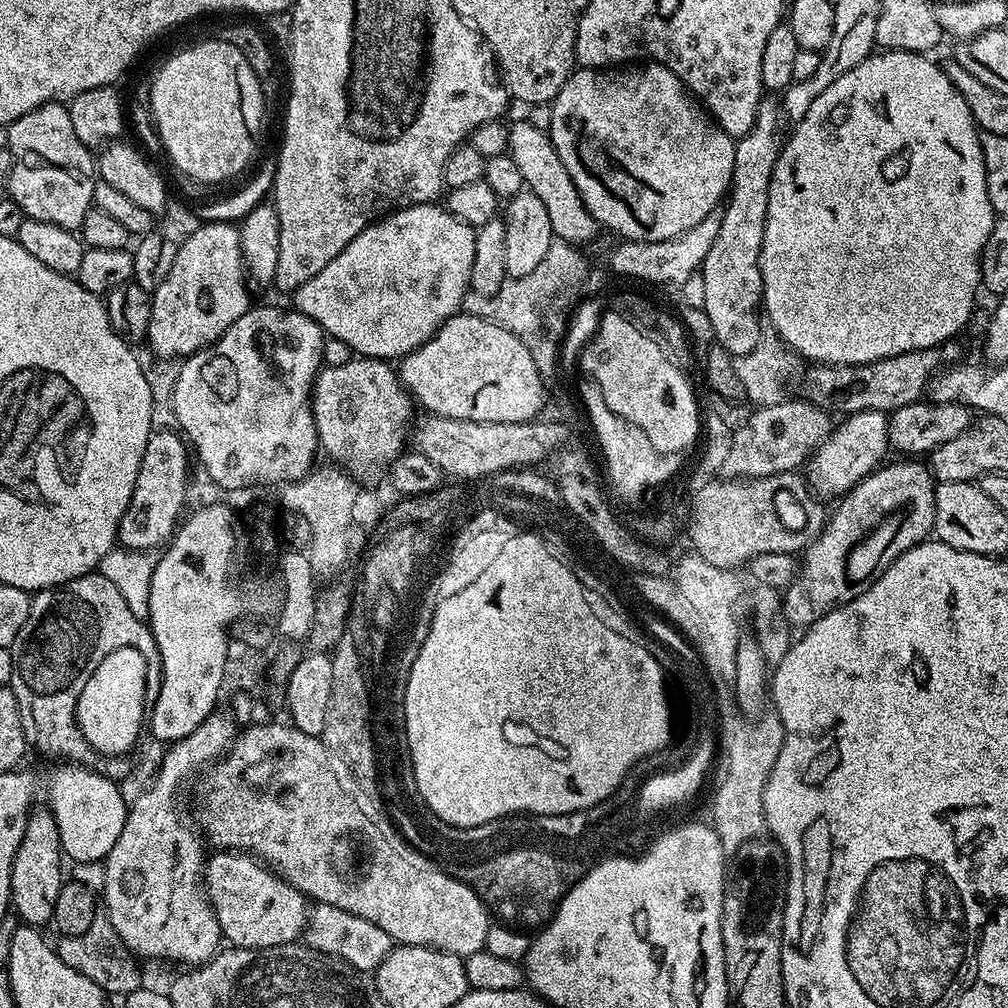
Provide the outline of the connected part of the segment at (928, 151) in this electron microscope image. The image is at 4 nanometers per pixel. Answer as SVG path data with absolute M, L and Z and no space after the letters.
M884 50L884 51L881 51L881 52L880 52L880 53L879 53L879 54L873 54L873 55L870 55L870 56L867 56L867 58L866 58L866 59L864 59L864 60L863 60L863 61L862 61L862 62L858 62L858 66L854 66L854 70L846 70L846 74L842 74L842 78L837 78L837 80L836 80L836 81L834 81L834 82L830 82L830 86L826 86L826 90L822 90L822 94L818 94L818 99L816 99L816 101L814 101L814 102L813 102L813 104L812 104L812 105L811 105L811 106L810 106L810 110L806 110L806 114L805 114L805 115L804 115L804 117L802 117L802 119L800 119L800 120L797 120L797 121L795 121L795 124L794 124L794 127L793 127L793 128L796 128L796 129L794 129L794 130L793 130L793 132L792 132L792 137L790 137L790 138L789 138L789 140L788 140L788 137L787 137L787 139L785 139L785 140L784 140L784 141L783 141L783 144L782 144L782 147L781 147L781 149L780 149L780 157L779 157L779 158L778 158L778 162L777 162L777 163L776 163L776 165L775 165L775 166L774 166L774 170L773 170L773 171L772 171L772 177L771 177L771 178L770 178L770 190L769 190L769 191L768 191L768 209L767 209L767 210L766 210L766 230L765 230L765 231L764 231L764 241L763 241L763 242L762 242L762 250L761 250L761 251L760 251L760 273L761 273L761 274L762 274L762 286L763 286L763 287L764 287L764 298L763 298L763 301L762 301L762 308L763 308L763 311L764 311L764 312L765 312L765 313L766 313L766 320L767 320L767 323L768 323L768 320L769 320L769 322L770 322L770 323L772 323L772 328L773 328L773 330L774 330L774 331L776 331L776 332L777 332L777 333L776 333L776 332L773 332L773 333L775 333L775 335L776 335L776 336L777 336L777 337L779 337L779 339L780 339L780 340L781 340L781 341L783 341L783 343L784 343L784 344L785 344L785 345L787 345L787 347L788 347L788 348L789 348L789 349L791 349L791 351L792 351L792 352L793 352L793 353L796 353L796 352L801 352L801 354L802 354L802 355L804 355L804 356L805 356L805 358L806 358L806 359L808 359L808 360L812 360L812 361L808 361L808 362L815 362L815 363L816 363L816 364L817 364L817 365L820 365L820 366L827 366L827 365L830 365L830 364L865 364L865 363L866 363L866 362L874 362L874 361L875 361L875 360L881 360L881 359L882 359L882 358L890 358L890 357L891 357L891 356L893 356L893 355L894 355L894 354L902 354L902 353L903 353L903 352L909 352L909 351L910 351L910 350L922 350L922 349L923 349L923 348L934 348L934 347L937 347L937 346L939 346L939 345L942 345L942 344L947 344L947 343L949 343L949 341L951 341L951 340L952 340L952 339L953 339L953 338L956 338L956 337L952 337L952 336L956 336L956 335L958 335L958 334L959 334L959 332L960 332L960 331L962 331L962 330L963 330L963 328L964 328L964 327L966 327L966 326L967 326L967 324L968 324L968 319L970 319L970 318L971 318L971 316L972 316L972 307L974 307L974 306L975 306L975 304L976 304L976 291L977 291L977 292L978 292L978 293L979 293L979 292L980 292L980 291L981 291L981 288L982 288L982 285L981 285L981 283L980 283L980 252L981 252L981 251L982 251L982 250L983 250L983 249L984 249L984 247L985 247L985 246L986 246L986 242L987 242L987 241L988 241L988 239L989 239L989 238L990 238L990 234L991 234L991 233L992 233L992 227L994 227L994 226L995 226L995 225L996 225L996 222L997 222L997 219L998 219L998 217L997 217L997 214L996 214L996 211L995 211L995 210L993 210L993 209L992 209L992 203L991 203L991 202L990 202L990 198L989 198L989 197L988 197L988 191L987 191L987 190L986 190L986 166L985 166L985 165L984 165L984 155L983 155L983 154L982 154L982 146L981 146L981 145L980 145L980 137L981 137L981 133L980 133L980 132L979 132L979 131L978 131L978 129L977 129L977 126L976 126L976 123L975 123L975 122L974 122L974 118L973 118L973 117L972 117L972 115L971 115L971 114L970 114L970 106L966 106L966 98L962 98L962 94L958 94L958 90L957 90L957 89L956 89L956 87L955 87L955 86L954 86L954 82L950 82L950 78L949 78L949 77L948 77L948 74L947 74L947 71L945 71L945 69L944 69L944 68L943 68L943 67L941 67L941 68L939 68L939 66L938 66L938 65L936 65L936 64L935 64L935 62L934 62L934 61L932 61L932 58L929 58L929 57L928 57L928 56L927 56L927 55L924 55L924 54L921 54L921 53L919 53L919 52L889 52L889 51L887 51L887 50Z

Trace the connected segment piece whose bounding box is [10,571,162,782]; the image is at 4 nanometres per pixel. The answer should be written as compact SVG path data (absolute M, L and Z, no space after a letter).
M99 571L87 572L82 578L74 578L70 582L59 584L56 588L41 588L32 596L30 618L26 618L22 630L18 630L18 638L14 638L10 649L14 662L10 687L18 702L22 734L29 749L37 748L42 755L53 756L53 761L56 762L80 764L91 772L97 772L117 782L130 775L134 765L131 759L128 761L128 758L104 755L92 748L76 722L76 707L86 682L108 654L122 647L133 647L142 654L148 664L149 677L162 677L160 651L152 637L152 629L130 611L130 606L126 606L121 592L107 578L101 576Z

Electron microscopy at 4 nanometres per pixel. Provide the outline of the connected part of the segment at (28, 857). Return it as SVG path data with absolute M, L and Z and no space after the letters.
M36 806L28 814L28 825L22 834L18 854L14 854L14 866L10 874L11 907L15 915L25 925L43 926L51 921L54 902L58 902L58 890L62 883L60 877L60 852L62 845L56 819L47 807Z

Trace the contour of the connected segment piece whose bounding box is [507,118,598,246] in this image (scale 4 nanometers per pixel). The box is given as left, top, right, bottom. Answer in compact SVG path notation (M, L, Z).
M520 118L508 130L507 155L512 157L514 166L518 166L518 174L522 174L524 187L533 192L546 206L546 214L550 217L553 237L565 240L573 246L584 246L587 240L592 240L598 233L596 219L586 210L566 166L562 166L562 158L558 158L558 150L554 150L552 137L549 133L538 130L527 118Z

